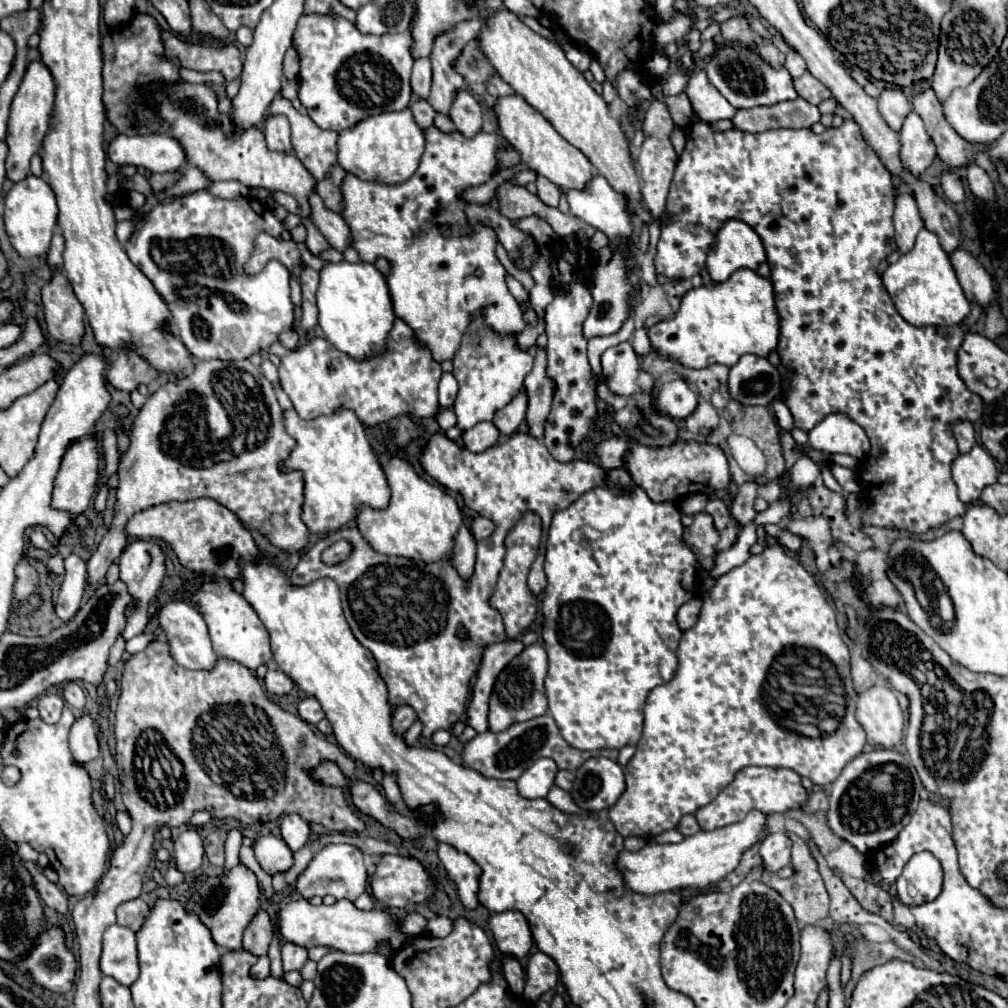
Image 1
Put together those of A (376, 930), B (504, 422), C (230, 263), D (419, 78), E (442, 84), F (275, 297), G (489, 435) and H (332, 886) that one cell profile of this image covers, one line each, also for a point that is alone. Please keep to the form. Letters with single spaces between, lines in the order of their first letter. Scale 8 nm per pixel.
A
B
C F
D
E
G
H

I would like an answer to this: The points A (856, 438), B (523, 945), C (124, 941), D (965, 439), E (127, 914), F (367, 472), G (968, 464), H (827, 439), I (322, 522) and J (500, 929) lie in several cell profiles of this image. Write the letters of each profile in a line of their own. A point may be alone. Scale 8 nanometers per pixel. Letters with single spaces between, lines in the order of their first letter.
A H
B J
C
D
E
F I
G

